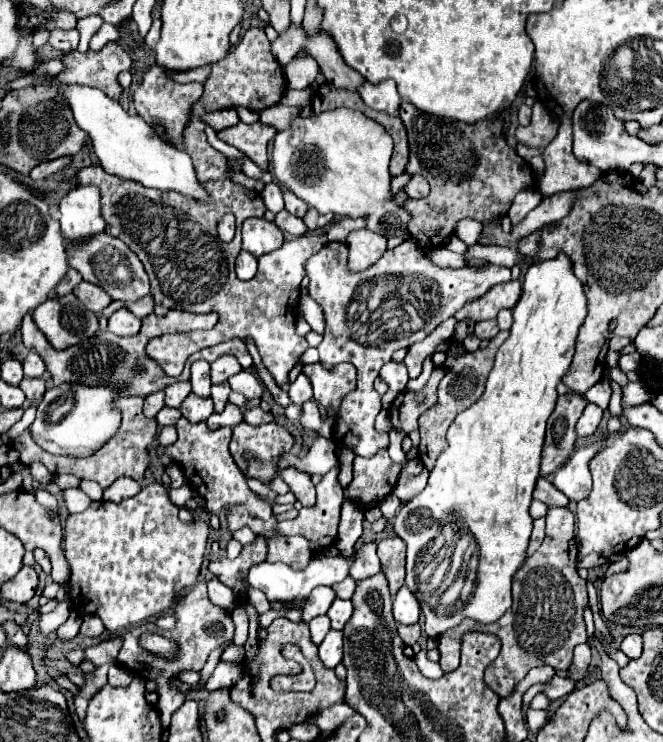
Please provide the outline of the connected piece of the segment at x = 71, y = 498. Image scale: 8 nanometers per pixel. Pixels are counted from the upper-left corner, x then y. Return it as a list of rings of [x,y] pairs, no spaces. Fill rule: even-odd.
[[[80,488],[64,490],[62,496],[64,496],[64,502],[66,502],[68,512],[84,512],[92,504],[92,500]]]

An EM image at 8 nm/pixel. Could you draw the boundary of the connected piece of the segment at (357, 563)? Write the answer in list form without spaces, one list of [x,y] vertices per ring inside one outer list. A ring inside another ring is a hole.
[[[374,542],[362,544],[358,550],[358,556],[350,568],[350,576],[354,580],[364,580],[364,578],[374,576],[378,572],[380,572],[380,560],[376,556],[376,544]]]

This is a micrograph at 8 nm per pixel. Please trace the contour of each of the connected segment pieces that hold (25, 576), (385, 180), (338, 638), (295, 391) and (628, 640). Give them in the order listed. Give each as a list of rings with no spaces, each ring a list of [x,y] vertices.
[[[22,566],[20,572],[2,584],[2,598],[10,600],[10,602],[18,602],[18,604],[26,604],[38,586],[38,576],[34,572],[32,566]]]
[[[346,108],[330,110],[330,112],[320,112],[312,114],[308,118],[294,118],[290,128],[276,132],[274,136],[274,148],[272,148],[272,166],[274,166],[274,176],[276,180],[294,192],[300,200],[304,200],[308,206],[316,208],[320,214],[336,214],[336,216],[366,216],[366,228],[372,232],[380,232],[382,236],[408,236],[408,220],[410,214],[394,202],[390,196],[390,164],[392,156],[392,138],[388,132],[366,118],[362,112],[352,112]]]
[[[330,630],[324,642],[318,646],[318,656],[326,668],[334,670],[342,660],[342,632]]]
[[[300,374],[300,376],[296,378],[296,382],[290,384],[288,396],[290,396],[292,404],[304,404],[306,400],[312,400],[312,386],[310,386],[308,378]]]
[[[630,634],[622,640],[620,644],[620,650],[630,658],[630,660],[636,660],[640,658],[642,654],[642,636],[640,634]]]

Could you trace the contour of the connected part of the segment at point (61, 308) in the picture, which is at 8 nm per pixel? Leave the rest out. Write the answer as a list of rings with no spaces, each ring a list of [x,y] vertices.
[[[74,294],[46,300],[32,312],[32,316],[40,332],[56,350],[80,344],[80,340],[92,338],[98,330],[96,314],[84,308]]]

